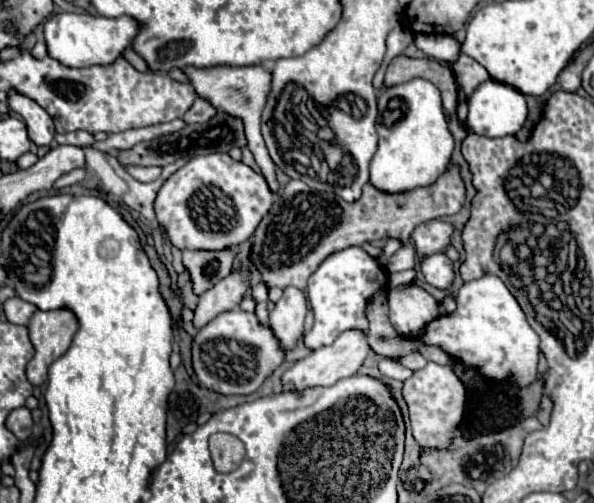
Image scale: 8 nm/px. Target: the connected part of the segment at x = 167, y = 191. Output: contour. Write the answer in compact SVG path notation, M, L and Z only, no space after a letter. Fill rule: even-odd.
M205 154L205 156L191 158L183 168L179 168L175 174L171 174L171 176L165 180L165 184L161 186L161 190L159 190L157 198L155 198L155 216L157 216L157 224L165 230L167 238L171 240L171 244L173 244L175 248L179 248L179 250L227 250L229 246L237 248L239 244L243 244L243 242L247 242L247 240L251 238L251 234L255 232L255 228L259 226L259 222L263 220L263 216L269 212L271 204L273 204L273 192L269 190L269 184L265 182L265 176L263 176L263 174L255 172L251 166L247 166L247 164L243 164L243 162L233 160L229 154Z

